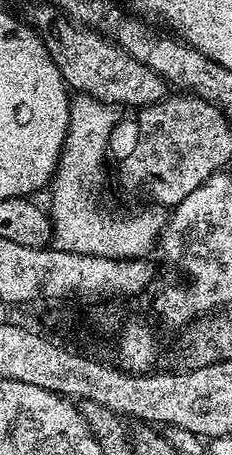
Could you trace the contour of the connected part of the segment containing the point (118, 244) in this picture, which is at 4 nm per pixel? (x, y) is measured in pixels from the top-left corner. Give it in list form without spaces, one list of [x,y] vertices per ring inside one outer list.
[[[78,95],[70,103],[70,122],[66,142],[58,168],[48,185],[50,205],[48,214],[52,241],[59,249],[70,253],[92,253],[112,258],[145,258],[149,249],[158,243],[158,236],[166,223],[167,214],[161,208],[149,207],[127,217],[113,217],[98,206],[94,189],[102,185],[106,177],[106,144],[114,133],[118,117],[115,106],[105,105],[94,97]]]

